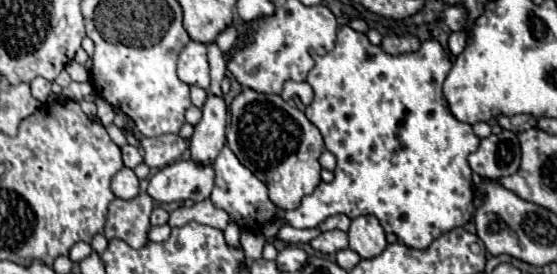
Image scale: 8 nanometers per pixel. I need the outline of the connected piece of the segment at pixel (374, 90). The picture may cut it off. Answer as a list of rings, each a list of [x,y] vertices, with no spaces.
[[[343,26],[337,32],[335,48],[327,56],[319,56],[307,76],[315,98],[305,110],[307,118],[319,128],[325,148],[337,158],[335,178],[329,184],[321,182],[313,194],[301,200],[299,208],[285,212],[283,218],[293,228],[315,228],[335,214],[349,218],[373,214],[385,232],[397,234],[397,240],[411,248],[427,248],[441,234],[465,226],[475,212],[473,170],[467,156],[479,148],[479,138],[445,104],[441,84],[449,76],[449,68],[451,56],[437,40],[425,40],[417,52],[391,56],[381,46],[371,44],[363,32]]]

